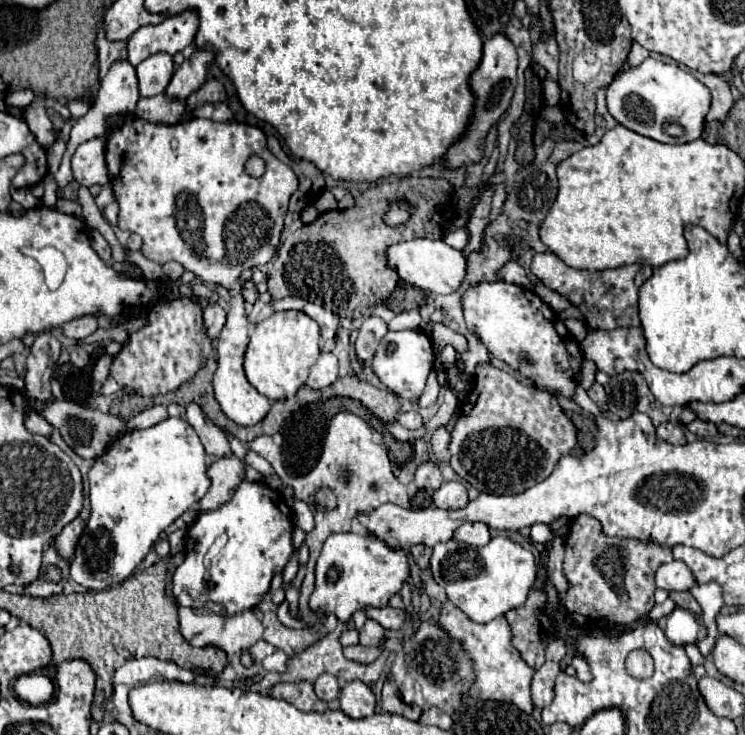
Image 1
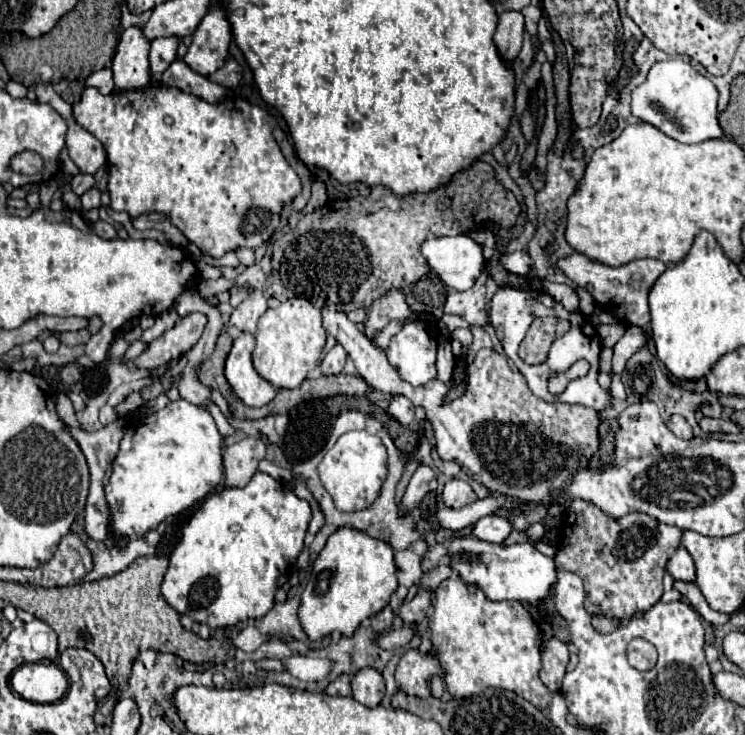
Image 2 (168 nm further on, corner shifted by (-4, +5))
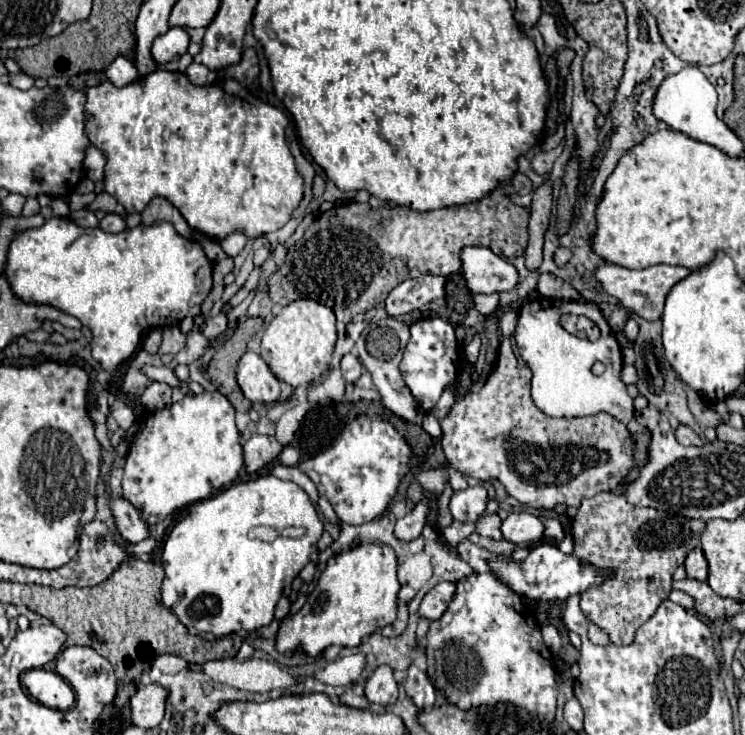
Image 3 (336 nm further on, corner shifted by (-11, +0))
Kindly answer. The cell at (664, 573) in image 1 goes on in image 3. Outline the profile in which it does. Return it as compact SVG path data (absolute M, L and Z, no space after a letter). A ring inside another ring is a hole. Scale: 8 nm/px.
M696 547L696 549L692 549L688 553L688 559L686 559L684 565L686 565L688 577L698 579L698 581L706 581L706 577L708 577L708 561L706 561L700 547Z

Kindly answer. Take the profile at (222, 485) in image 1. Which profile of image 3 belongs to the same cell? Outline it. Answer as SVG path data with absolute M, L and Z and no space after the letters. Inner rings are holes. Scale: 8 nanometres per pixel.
M252 435L244 443L244 461L246 461L246 471L254 473L262 469L266 463L274 461L282 453L282 445L276 441L272 435Z

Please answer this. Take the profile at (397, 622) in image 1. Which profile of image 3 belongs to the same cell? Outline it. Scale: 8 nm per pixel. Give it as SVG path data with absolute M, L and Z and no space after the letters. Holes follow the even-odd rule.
M440 581L434 589L430 589L426 593L426 597L422 599L422 605L420 605L420 615L430 619L430 621L436 621L440 619L440 615L444 615L444 611L448 609L452 597L456 593L456 583L450 583L450 581Z

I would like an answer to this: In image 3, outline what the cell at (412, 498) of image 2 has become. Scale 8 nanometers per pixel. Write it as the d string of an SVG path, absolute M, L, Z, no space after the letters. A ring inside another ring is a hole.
M422 499L422 501L414 507L414 511L410 511L406 517L398 519L396 529L394 529L396 539L400 539L400 541L412 541L412 539L420 537L422 527L424 527L424 523L426 523L426 513L428 513L426 499Z

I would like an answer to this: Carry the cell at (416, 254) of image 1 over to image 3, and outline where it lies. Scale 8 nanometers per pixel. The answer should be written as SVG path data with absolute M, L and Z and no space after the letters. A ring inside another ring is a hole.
M464 247L462 273L472 293L504 293L518 285L518 271L512 263L486 247Z

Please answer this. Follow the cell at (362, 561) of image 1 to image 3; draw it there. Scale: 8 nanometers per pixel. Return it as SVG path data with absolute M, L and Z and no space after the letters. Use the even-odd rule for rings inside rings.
M364 543L358 545L356 549L342 551L340 555L334 555L328 561L314 591L306 599L308 605L304 605L298 613L288 613L282 619L280 629L276 633L276 651L286 657L292 657L294 651L302 651L308 657L318 657L330 645L358 647L364 637L394 623L398 591L400 591L400 583L396 579L396 555L392 547L380 543Z

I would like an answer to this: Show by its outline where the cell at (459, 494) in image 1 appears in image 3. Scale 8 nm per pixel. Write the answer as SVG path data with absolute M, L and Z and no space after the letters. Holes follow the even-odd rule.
M474 485L456 491L450 499L450 513L460 523L478 523L488 505L488 491L482 485Z

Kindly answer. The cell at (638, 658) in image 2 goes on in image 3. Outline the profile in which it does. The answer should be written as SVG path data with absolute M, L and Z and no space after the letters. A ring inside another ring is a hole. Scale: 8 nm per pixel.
M598 493L584 499L572 523L574 555L598 567L614 569L614 575L604 585L580 595L582 605L586 605L586 619L602 627L612 643L632 643L636 629L654 615L664 599L668 599L672 591L672 573L696 547L694 537L702 529L702 519L684 519L682 515L662 513L652 507L636 507L630 505L624 495Z

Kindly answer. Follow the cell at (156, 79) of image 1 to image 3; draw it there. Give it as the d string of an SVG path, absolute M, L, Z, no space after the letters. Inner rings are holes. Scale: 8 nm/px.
M170 27L164 35L158 35L152 45L152 57L156 63L168 63L180 59L190 45L190 35L182 27Z

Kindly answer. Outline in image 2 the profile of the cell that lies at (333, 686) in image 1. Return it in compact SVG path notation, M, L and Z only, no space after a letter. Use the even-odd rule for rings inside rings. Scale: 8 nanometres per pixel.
M347 674L337 676L335 680L331 680L331 682L327 684L325 694L329 694L329 696L351 696L349 680L351 680L351 676L347 676Z

